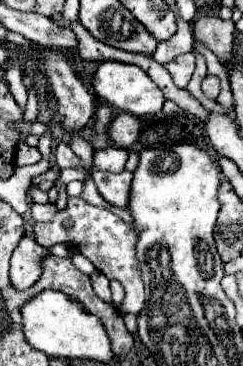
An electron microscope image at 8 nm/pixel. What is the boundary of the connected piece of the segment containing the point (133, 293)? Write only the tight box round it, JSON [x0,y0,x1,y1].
[34,197,146,313]

